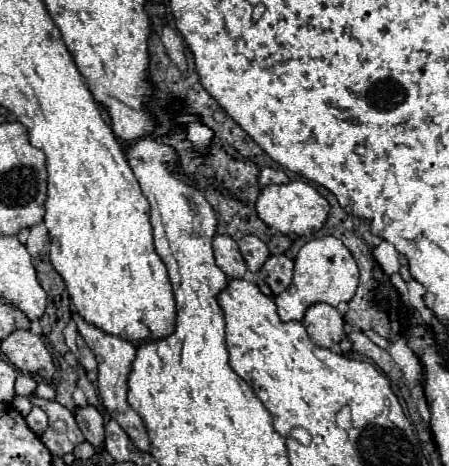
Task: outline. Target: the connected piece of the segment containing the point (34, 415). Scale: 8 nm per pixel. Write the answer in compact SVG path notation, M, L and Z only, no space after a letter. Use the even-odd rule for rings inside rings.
M34 406L32 412L26 416L26 424L30 426L30 430L32 430L34 434L42 436L42 434L46 432L46 428L48 428L48 416L46 416L44 410L40 410L38 406Z

